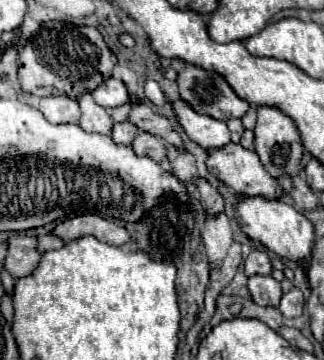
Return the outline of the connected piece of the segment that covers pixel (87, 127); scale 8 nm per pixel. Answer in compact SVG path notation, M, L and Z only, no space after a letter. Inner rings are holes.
M85 93L81 95L79 99L79 107L81 107L81 129L83 131L91 131L91 133L101 133L101 135L111 135L111 127L113 127L113 121L107 113L107 109L99 107L91 93Z

